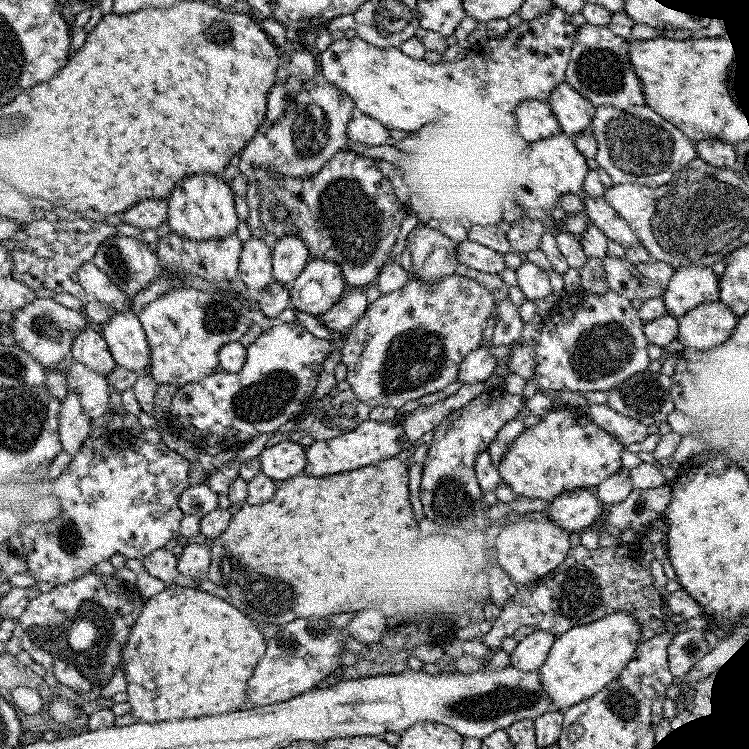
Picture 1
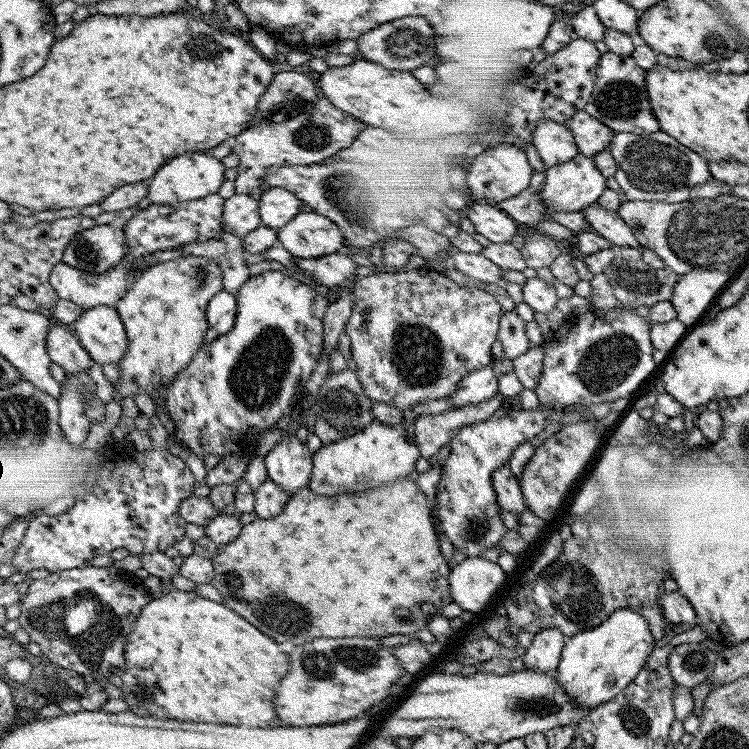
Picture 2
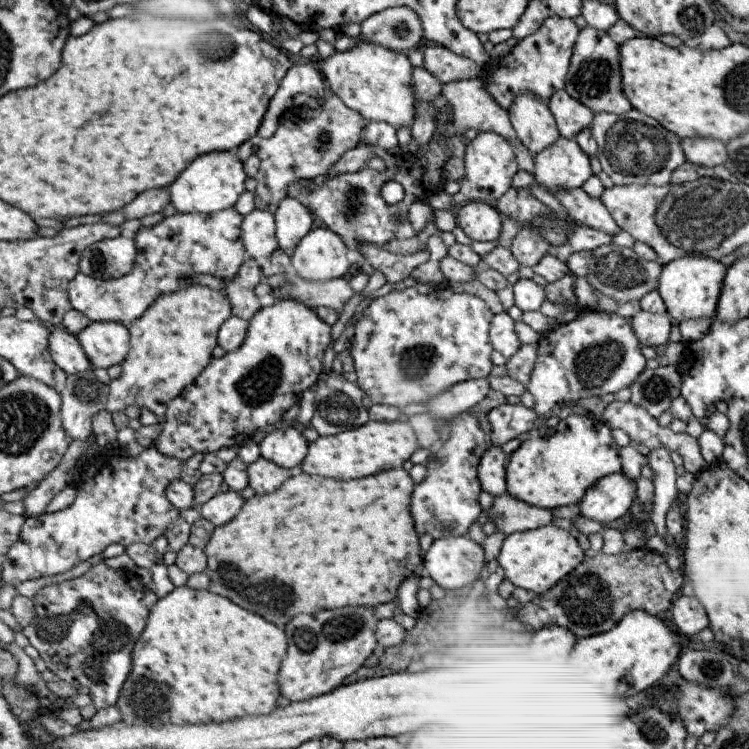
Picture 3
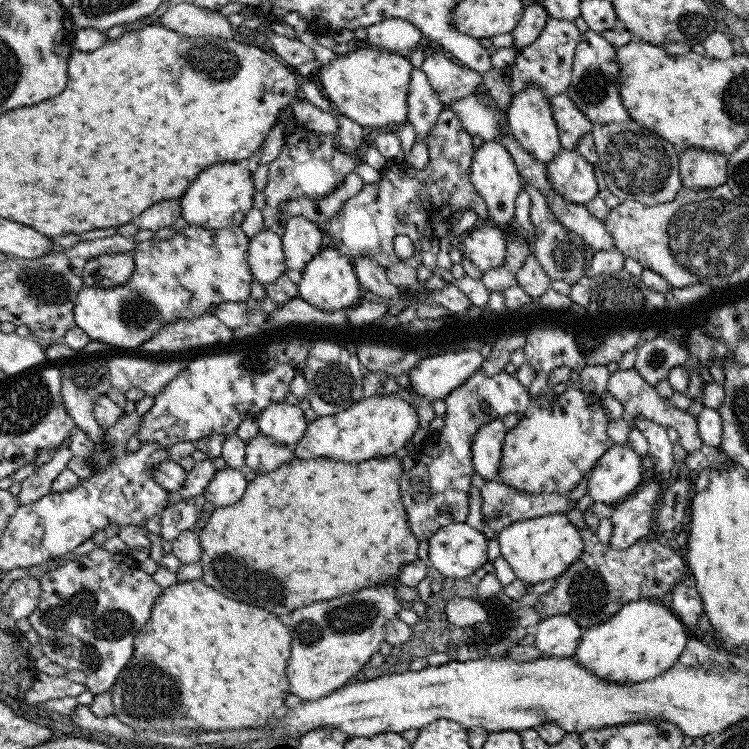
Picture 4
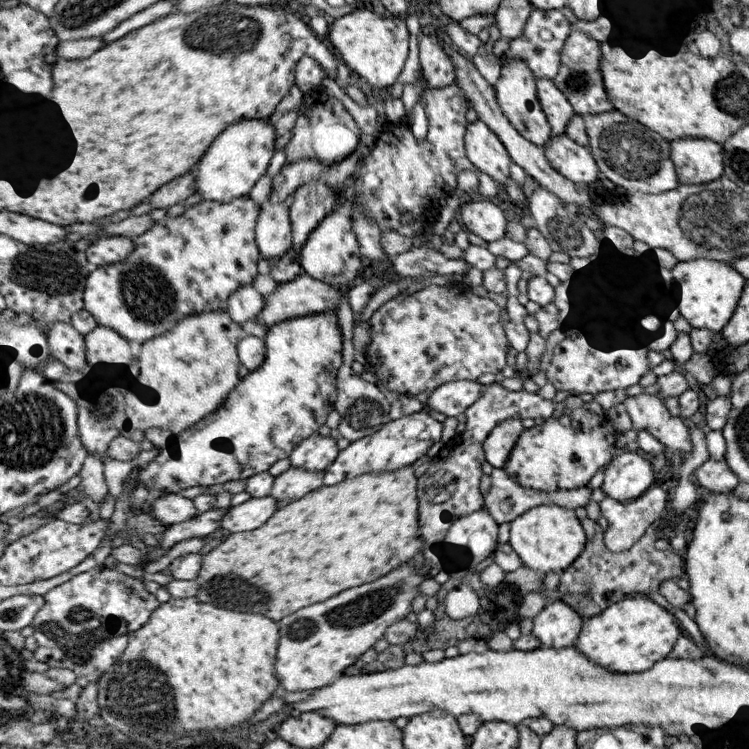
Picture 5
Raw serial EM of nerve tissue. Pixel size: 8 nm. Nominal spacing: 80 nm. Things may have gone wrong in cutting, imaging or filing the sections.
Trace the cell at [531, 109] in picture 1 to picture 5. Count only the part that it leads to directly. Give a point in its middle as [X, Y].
[516, 95]

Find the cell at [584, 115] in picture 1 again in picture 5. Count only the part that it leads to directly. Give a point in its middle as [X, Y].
[555, 106]

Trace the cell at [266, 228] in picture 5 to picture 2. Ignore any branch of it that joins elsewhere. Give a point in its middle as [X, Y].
[242, 218]

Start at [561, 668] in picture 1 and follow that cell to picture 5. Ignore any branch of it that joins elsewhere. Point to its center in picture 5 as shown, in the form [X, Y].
[631, 636]

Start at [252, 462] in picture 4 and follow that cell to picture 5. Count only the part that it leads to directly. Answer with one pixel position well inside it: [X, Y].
[292, 485]

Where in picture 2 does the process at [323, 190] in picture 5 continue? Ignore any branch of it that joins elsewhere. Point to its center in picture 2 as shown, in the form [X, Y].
[280, 205]

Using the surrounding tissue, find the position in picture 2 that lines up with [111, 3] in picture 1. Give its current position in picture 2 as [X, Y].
[89, 2]

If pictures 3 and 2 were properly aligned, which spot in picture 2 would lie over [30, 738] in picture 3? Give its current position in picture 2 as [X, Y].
[28, 724]

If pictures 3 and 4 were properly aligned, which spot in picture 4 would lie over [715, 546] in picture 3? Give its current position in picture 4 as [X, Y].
[713, 534]

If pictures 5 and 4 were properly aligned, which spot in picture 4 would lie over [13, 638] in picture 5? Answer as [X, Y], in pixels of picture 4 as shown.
[21, 632]

